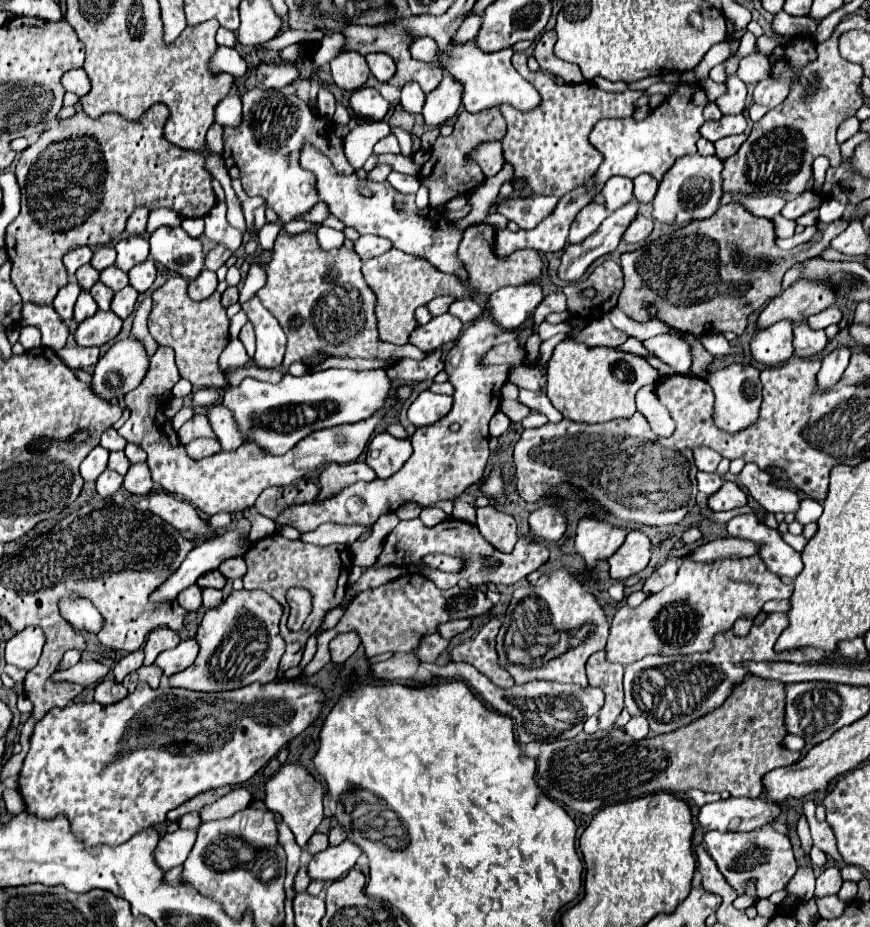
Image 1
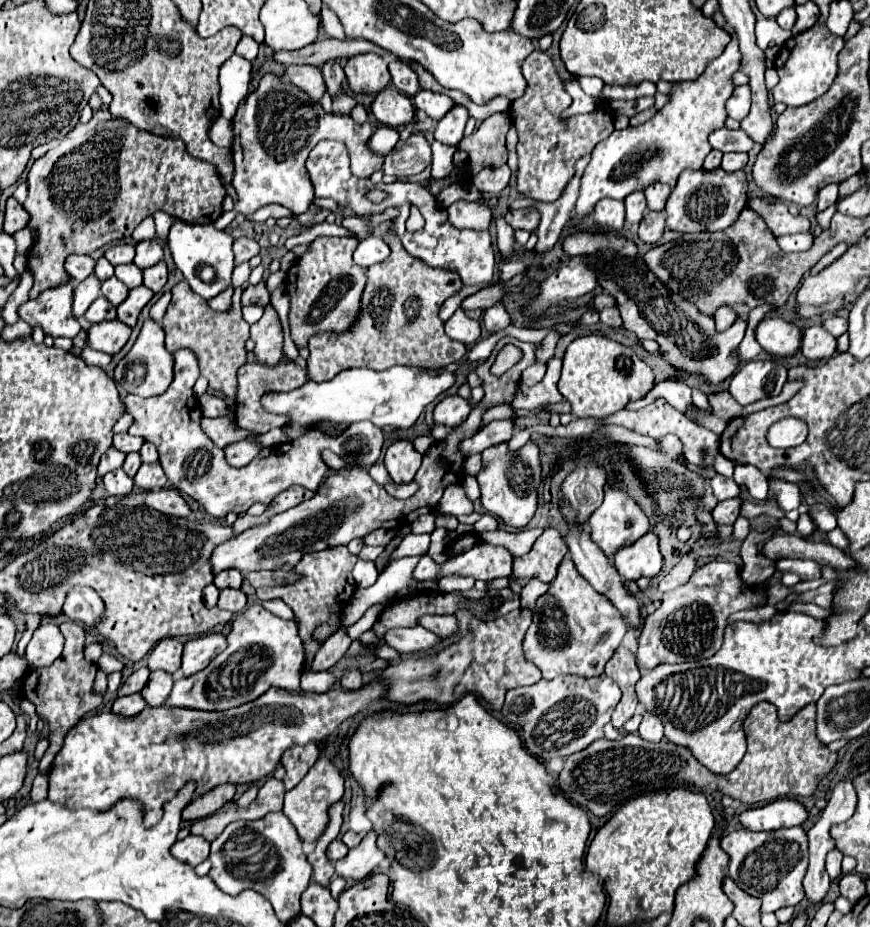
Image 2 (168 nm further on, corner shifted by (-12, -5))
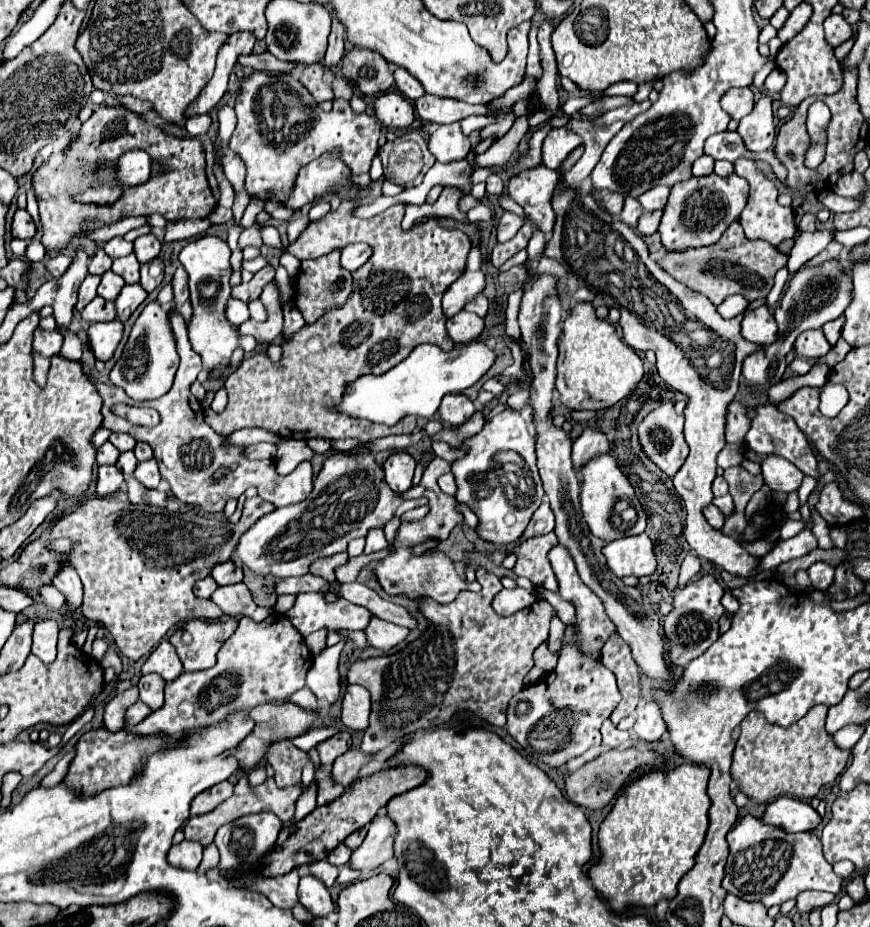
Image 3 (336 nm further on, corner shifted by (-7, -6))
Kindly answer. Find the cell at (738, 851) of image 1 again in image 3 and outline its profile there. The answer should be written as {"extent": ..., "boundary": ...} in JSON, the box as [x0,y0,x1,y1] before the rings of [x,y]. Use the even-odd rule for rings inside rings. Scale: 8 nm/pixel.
{"extent":[723,815,843,907],"boundary":[[[745,815],[727,835],[729,857],[725,865],[723,887],[727,893],[743,901],[759,901],[767,907],[795,899],[801,891],[817,889],[839,895],[843,879],[835,875],[833,865],[825,861],[821,841],[815,833],[787,833],[763,823],[753,815]]]}

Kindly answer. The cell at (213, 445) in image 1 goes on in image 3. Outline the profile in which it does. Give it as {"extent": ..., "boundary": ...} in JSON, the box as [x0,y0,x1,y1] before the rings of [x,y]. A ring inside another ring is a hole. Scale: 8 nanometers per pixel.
{"extent":[247,443,277,459],"boundary":[[[257,443],[247,447],[247,457],[251,459],[275,459],[277,455],[277,445],[271,443]]]}

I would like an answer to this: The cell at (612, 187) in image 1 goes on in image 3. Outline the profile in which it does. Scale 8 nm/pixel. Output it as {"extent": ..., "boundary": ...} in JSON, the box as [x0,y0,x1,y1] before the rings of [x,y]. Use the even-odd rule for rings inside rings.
{"extent":[621,197,643,229],"boundary":[[[627,197],[625,199],[625,207],[621,211],[621,221],[635,229],[637,227],[637,219],[641,217],[641,213],[643,213],[643,209],[639,207],[639,201],[633,199],[633,197]]]}

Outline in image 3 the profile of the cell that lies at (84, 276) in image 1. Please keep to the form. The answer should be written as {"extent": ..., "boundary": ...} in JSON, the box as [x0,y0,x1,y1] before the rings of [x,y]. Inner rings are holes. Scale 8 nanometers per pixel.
{"extent":[89,249,113,275],"boundary":[[[99,249],[97,251],[97,255],[91,259],[91,263],[89,263],[89,273],[93,273],[93,275],[103,275],[103,273],[107,273],[109,269],[111,269],[111,263],[113,263],[113,259],[103,251],[103,249]]]}

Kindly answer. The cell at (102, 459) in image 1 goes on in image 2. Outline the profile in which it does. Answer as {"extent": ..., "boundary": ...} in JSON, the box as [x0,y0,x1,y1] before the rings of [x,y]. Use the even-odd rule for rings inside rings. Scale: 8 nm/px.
{"extent":[98,448,126,478],"boundary":[[[110,448],[110,450],[102,456],[102,460],[100,460],[100,464],[98,464],[98,476],[102,478],[102,476],[108,474],[110,470],[120,468],[122,462],[124,462],[124,458],[126,458],[124,452],[120,452],[120,450],[116,450],[116,448]]]}

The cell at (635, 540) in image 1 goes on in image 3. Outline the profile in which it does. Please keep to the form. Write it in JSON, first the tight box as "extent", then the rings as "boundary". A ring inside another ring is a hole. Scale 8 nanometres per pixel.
{"extent":[603,533,657,577],"boundary":[[[645,533],[605,543],[603,555],[607,559],[609,569],[617,577],[653,575],[653,571],[657,567],[653,543]]]}

